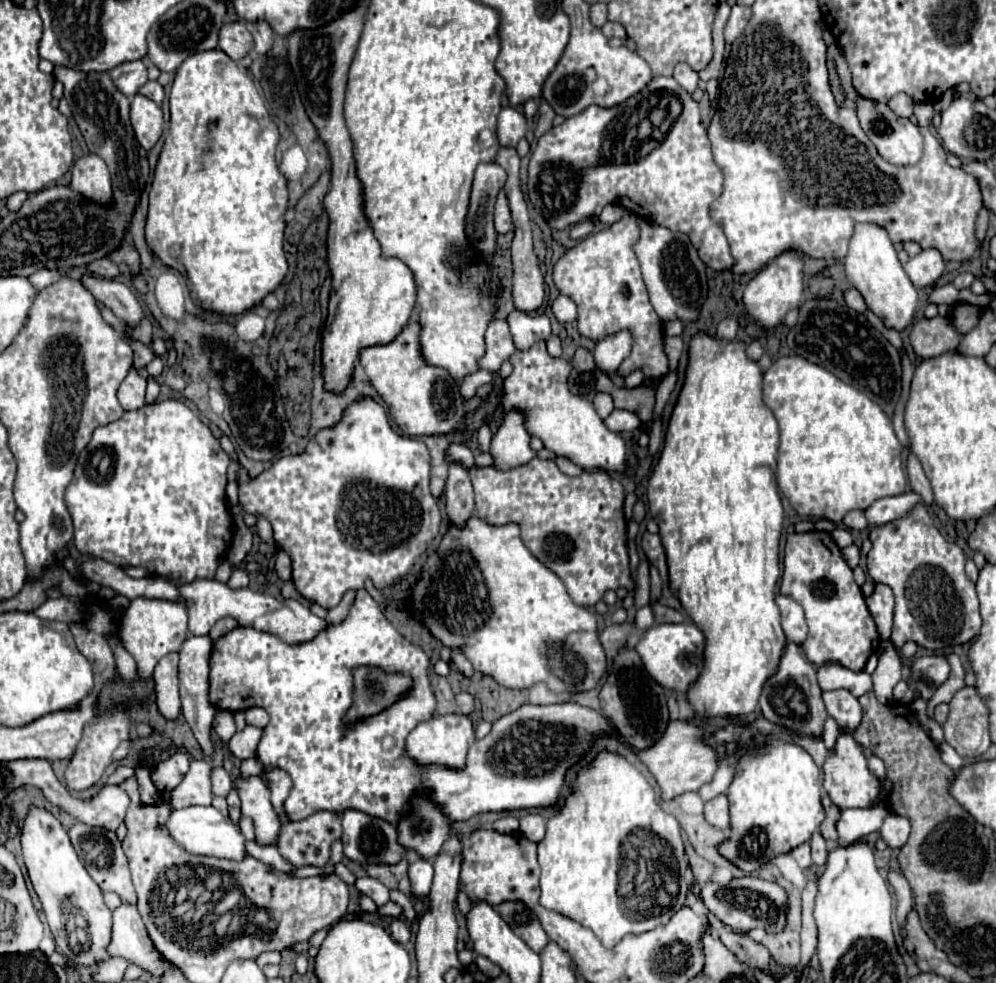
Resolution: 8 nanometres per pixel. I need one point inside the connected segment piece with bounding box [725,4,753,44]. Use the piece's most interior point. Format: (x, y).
(740, 15)

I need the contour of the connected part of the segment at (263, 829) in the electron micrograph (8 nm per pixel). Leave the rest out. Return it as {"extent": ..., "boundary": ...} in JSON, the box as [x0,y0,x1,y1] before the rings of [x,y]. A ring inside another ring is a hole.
{"extent":[237,778,279,844],"boundary":[[[251,778],[237,784],[243,816],[253,818],[257,844],[271,844],[279,836],[279,818],[269,800],[269,788],[261,778]]]}

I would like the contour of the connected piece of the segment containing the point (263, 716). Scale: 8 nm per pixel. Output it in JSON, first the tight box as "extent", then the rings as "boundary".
{"extent":[245,708,269,728],"boundary":[[[249,708],[245,712],[245,722],[249,726],[257,726],[257,728],[265,728],[269,722],[269,714],[263,708]]]}

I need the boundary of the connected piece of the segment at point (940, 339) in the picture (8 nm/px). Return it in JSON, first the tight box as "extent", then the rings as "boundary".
{"extent":[911,316,963,358],"boundary":[[[935,316],[931,320],[923,318],[911,328],[911,346],[919,358],[935,358],[949,350],[955,350],[963,340],[951,318]]]}

